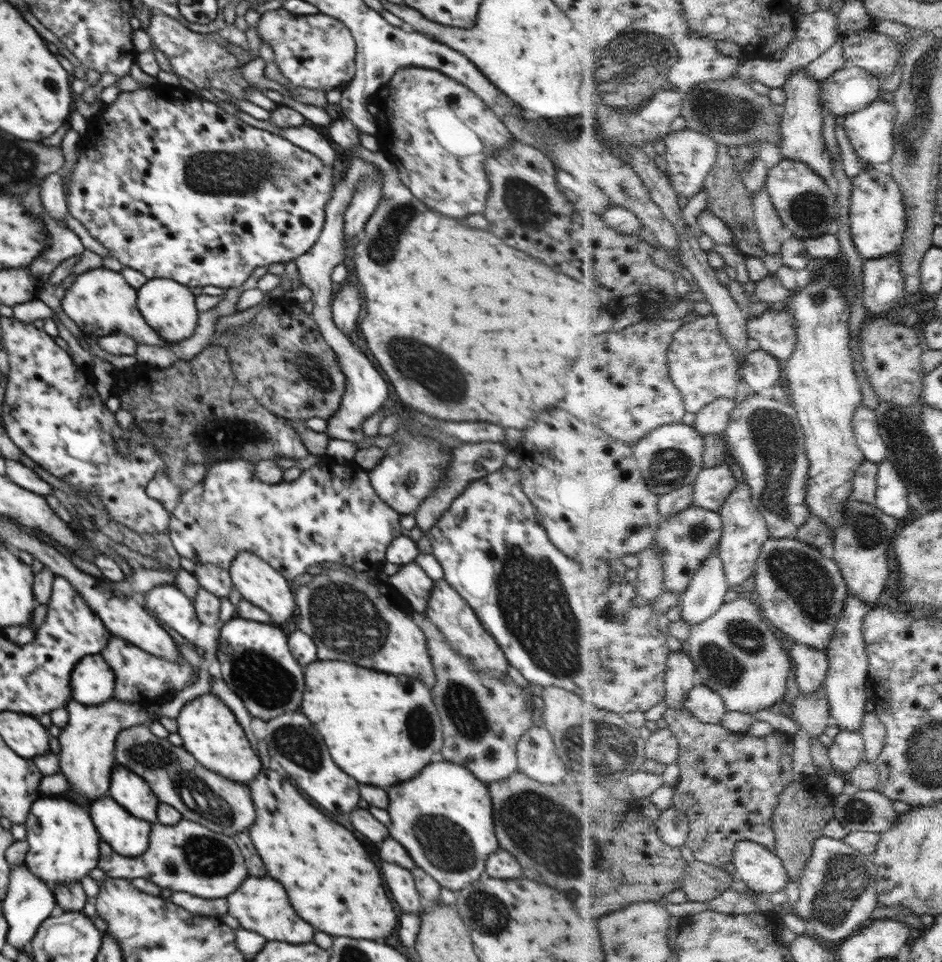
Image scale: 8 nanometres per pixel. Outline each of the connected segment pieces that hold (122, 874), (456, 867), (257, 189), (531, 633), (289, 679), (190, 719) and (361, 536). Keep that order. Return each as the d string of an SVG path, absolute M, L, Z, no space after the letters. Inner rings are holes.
M182 819L174 826L152 824L147 851L140 856L122 856L104 841L99 842L97 867L112 878L146 878L171 892L187 892L200 898L225 898L248 876L244 858L232 836L206 828L193 820Z
M432 762L414 780L394 784L386 794L392 820L389 836L406 848L418 867L452 891L461 890L481 877L488 855L500 848L486 783L460 764Z
M137 89L121 91L112 104L106 104L95 116L86 120L88 133L82 136L79 160L69 178L62 177L62 188L68 188L69 213L79 220L95 238L124 266L142 273L147 279L170 279L190 288L218 286L238 288L258 266L268 267L276 263L288 263L308 252L318 240L325 223L326 203L331 199L334 187L334 170L315 154L302 150L283 136L250 126L234 115L227 114L216 104L204 98L194 98L188 91L184 98L176 100L168 94L156 94L154 90Z
M506 465L494 472L473 480L451 502L450 508L442 513L440 519L430 528L426 535L432 547L432 555L443 568L443 579L456 590L464 600L473 608L482 626L494 637L498 646L503 650L507 663L510 663L522 674L526 681L545 687L565 688L573 692L587 703L593 700L606 710L624 714L627 712L644 711L647 713L658 704L664 703L668 696L667 675L671 655L668 648L668 635L661 629L660 614L657 614L652 602L642 597L635 582L628 582L620 568L607 569L597 563L581 563L570 559L558 551L548 538L543 525L538 522L537 510L525 495L521 487L522 473L519 469L510 469Z
M239 616L220 626L217 644L217 658L221 666L221 678L236 692L252 716L262 720L272 720L282 714L290 713L301 706L304 692L304 668L291 654L284 634L280 628Z
M208 692L187 701L176 720L177 733L182 738L181 748L194 756L202 766L244 785L254 780L264 768L235 714L222 700L212 696L212 693Z
M246 459L223 460L218 463L210 463L206 467L204 478L190 488L190 490L180 495L180 500L171 512L170 523L168 524L169 538L179 557L187 558L195 564L213 564L214 566L219 566L229 571L230 565L238 553L242 551L252 552L268 563L274 570L280 572L287 582L292 585L291 580L294 580L300 574L304 574L310 566L322 562L343 563L359 572L368 571L372 566L376 566L376 564L384 564L386 562L385 555L392 540L404 534L400 526L401 514L380 500L380 497L376 494L374 488L372 488L367 471L353 464L342 464L341 462L335 461L317 463L303 471L296 480L290 482L281 481L276 484L270 484L259 479L255 475L255 463Z

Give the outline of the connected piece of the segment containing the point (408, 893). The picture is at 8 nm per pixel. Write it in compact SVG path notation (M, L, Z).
M382 862L382 876L390 888L392 898L404 912L420 911L421 894L415 887L415 880L411 871L399 867L398 864Z

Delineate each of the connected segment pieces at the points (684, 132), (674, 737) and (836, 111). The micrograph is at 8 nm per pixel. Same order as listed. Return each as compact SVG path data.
M686 127L673 132L665 138L667 152L666 159L669 166L669 178L681 196L689 199L705 190L707 178L718 162L720 155L719 142L706 133Z
M671 727L658 729L647 741L649 758L665 765L678 763L681 758L681 740Z
M851 64L822 81L822 106L827 114L847 117L877 102L882 83L868 69Z

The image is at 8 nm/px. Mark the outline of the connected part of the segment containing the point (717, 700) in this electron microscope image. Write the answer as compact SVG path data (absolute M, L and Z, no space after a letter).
M708 685L696 686L685 706L698 718L709 723L722 723L729 711L725 698Z

